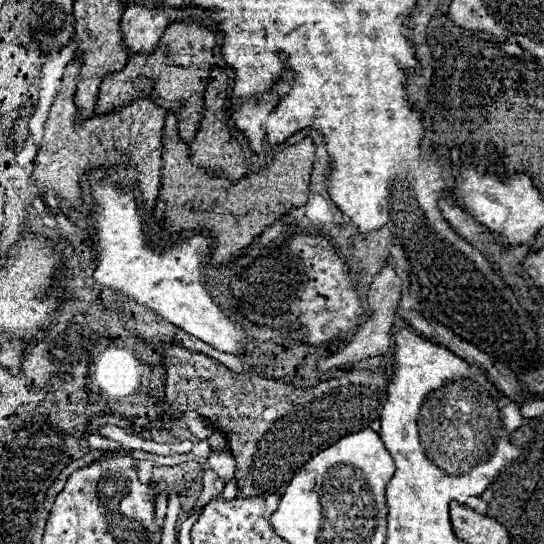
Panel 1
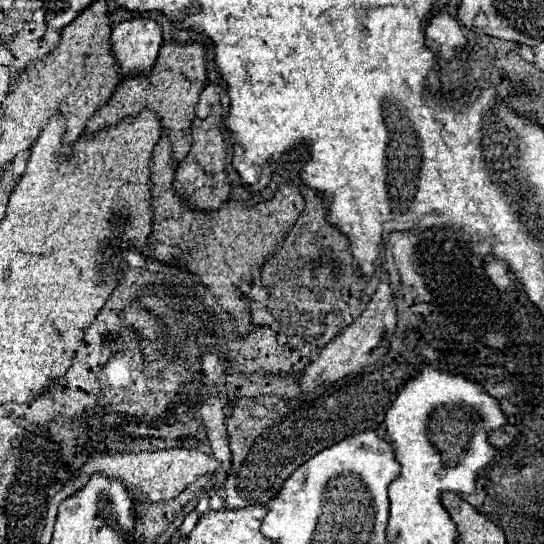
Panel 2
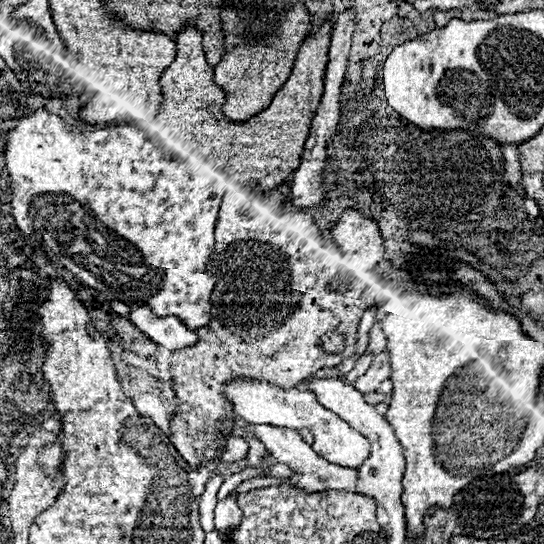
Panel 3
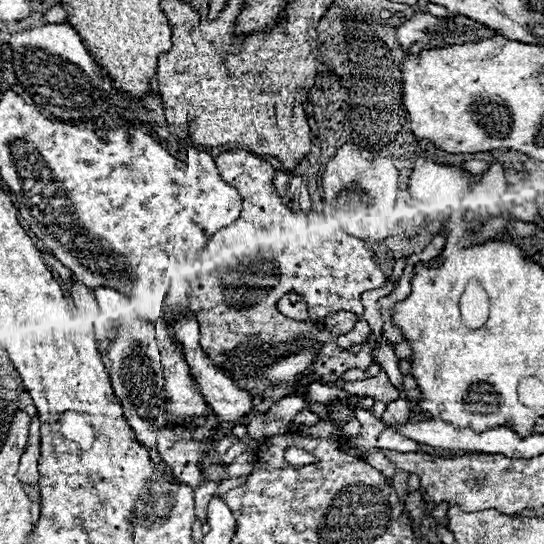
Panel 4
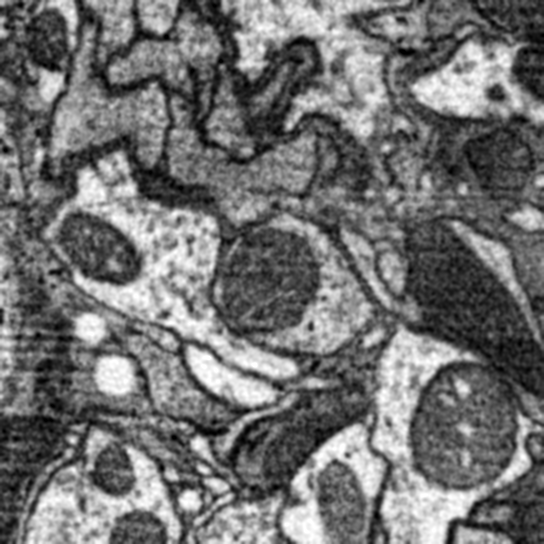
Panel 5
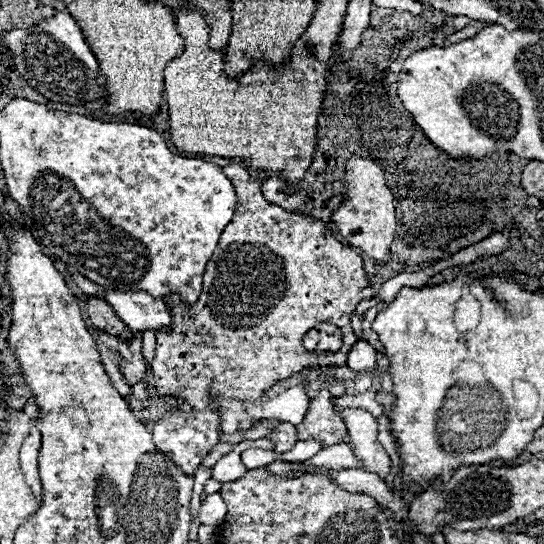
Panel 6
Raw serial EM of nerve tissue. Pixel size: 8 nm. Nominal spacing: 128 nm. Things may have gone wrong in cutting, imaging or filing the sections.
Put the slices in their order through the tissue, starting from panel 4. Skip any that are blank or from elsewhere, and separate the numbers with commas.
4, 6, 3, 5, 1, 2

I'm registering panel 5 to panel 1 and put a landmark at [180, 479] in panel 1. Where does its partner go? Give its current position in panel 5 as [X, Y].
[182, 485]

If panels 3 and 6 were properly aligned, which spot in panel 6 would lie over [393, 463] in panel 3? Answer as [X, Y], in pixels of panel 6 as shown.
[383, 456]

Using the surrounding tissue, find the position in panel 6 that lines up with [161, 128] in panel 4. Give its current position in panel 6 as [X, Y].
[167, 120]

